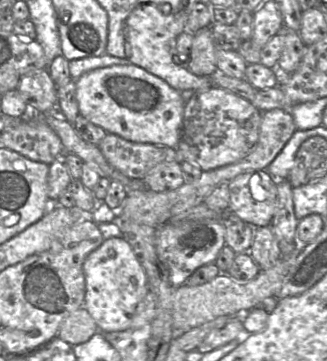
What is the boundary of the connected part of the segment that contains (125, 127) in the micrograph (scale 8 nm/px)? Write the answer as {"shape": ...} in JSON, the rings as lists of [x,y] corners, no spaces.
{"shape":[[[127,63],[88,71],[75,85],[79,114],[107,133],[131,142],[177,148],[186,103],[181,92],[161,78]]]}

